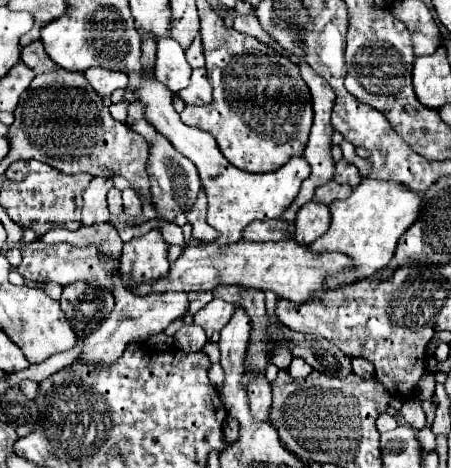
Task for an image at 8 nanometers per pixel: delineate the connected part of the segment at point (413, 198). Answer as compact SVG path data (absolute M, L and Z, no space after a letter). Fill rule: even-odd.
M365 179L365 181L361 181L353 189L349 199L333 201L329 207L331 207L331 227L329 227L329 231L325 235L321 235L315 243L311 243L309 249L311 251L341 251L341 253L347 253L349 257L355 259L355 269L353 271L341 273L337 279L329 281L329 285L335 287L339 283L349 283L349 281L353 281L357 277L371 277L375 271L379 271L379 269L389 265L389 261L391 261L391 257L395 253L399 237L419 219L419 213L421 213L421 195L417 191L409 189L407 185L397 183L397 181Z

